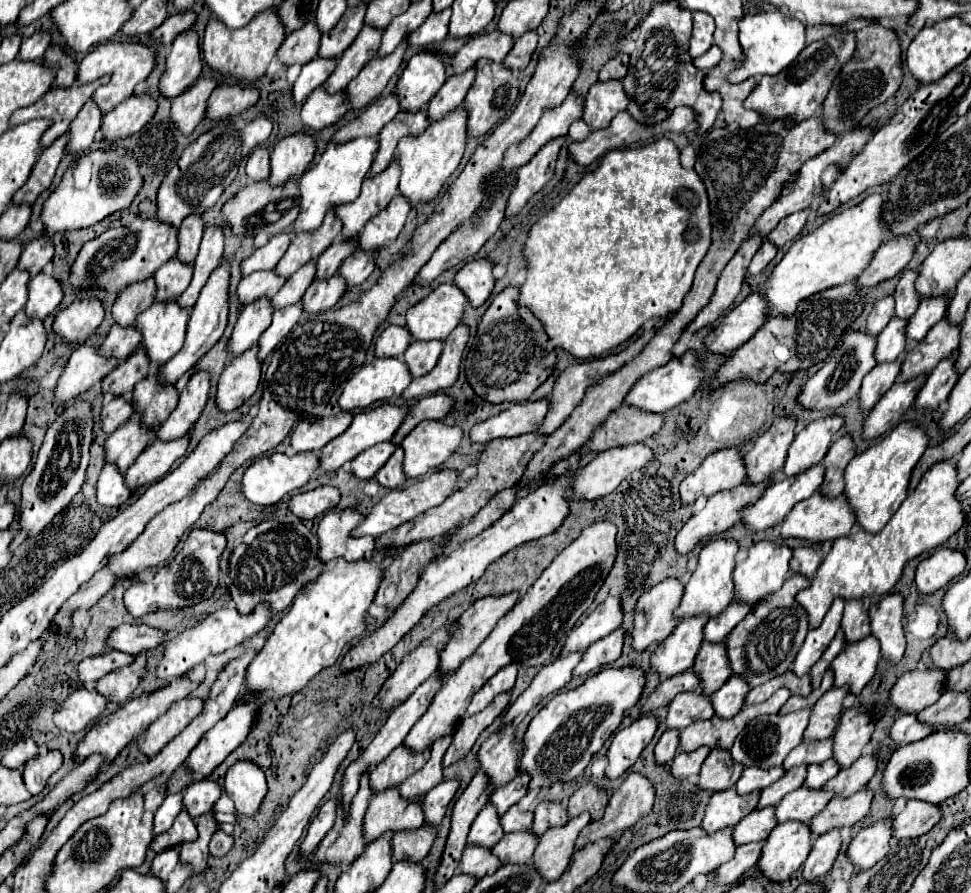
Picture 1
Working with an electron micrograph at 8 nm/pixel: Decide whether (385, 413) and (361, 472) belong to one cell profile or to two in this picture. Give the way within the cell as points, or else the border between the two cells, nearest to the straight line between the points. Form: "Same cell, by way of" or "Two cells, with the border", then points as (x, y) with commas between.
Two cells, with the border (351, 463), (364, 450), (379, 443), (392, 441)

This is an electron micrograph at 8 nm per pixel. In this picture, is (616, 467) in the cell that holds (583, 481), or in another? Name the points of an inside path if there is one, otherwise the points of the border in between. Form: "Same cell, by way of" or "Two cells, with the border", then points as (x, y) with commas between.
Same cell, by way of (600, 477)

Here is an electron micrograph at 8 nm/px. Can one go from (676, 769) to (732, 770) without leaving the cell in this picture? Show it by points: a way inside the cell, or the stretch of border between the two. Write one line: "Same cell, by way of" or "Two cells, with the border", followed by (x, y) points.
Two cells, with the border (696, 778), (697, 775), (700, 773), (700, 768), (702, 767), (704, 760), (706, 760), (708, 754), (711, 752), (711, 749)

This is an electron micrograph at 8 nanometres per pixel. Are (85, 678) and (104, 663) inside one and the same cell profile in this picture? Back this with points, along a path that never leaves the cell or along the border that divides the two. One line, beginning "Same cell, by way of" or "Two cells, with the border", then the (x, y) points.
Same cell, by way of (95, 672)

